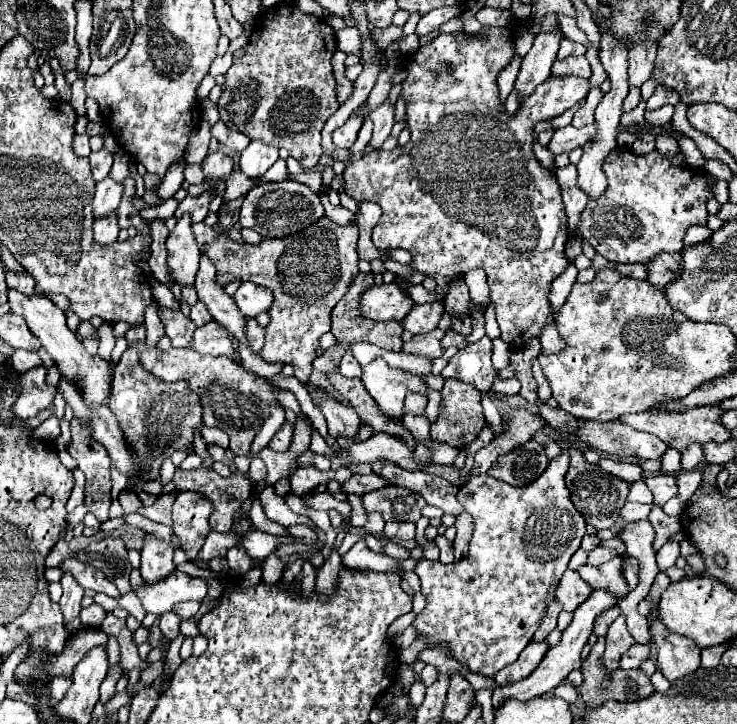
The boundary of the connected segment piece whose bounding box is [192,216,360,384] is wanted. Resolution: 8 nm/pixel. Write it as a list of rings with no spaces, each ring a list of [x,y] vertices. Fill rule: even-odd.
[[[322,216],[312,228],[306,228],[304,232],[296,232],[296,236],[284,236],[276,240],[264,238],[260,244],[248,244],[248,242],[234,242],[228,236],[214,232],[204,222],[192,224],[192,232],[196,236],[198,248],[204,256],[208,256],[216,266],[216,284],[222,288],[234,280],[252,280],[256,284],[264,284],[274,294],[274,304],[268,310],[270,324],[266,326],[266,342],[260,352],[262,360],[268,364],[292,364],[294,376],[306,384],[312,362],[316,358],[316,348],[320,346],[320,336],[330,330],[330,312],[336,306],[336,302],[348,292],[352,286],[352,280],[358,276],[358,254],[356,254],[356,242],[358,242],[358,222],[352,220],[346,226],[336,224],[328,216]]]

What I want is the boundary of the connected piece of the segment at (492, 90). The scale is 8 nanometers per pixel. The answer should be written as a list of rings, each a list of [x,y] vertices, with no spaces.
[[[484,26],[480,32],[476,34],[466,34],[466,32],[452,32],[452,34],[440,34],[438,38],[434,38],[432,42],[420,46],[414,54],[404,56],[404,70],[406,70],[406,80],[402,82],[402,92],[400,96],[406,100],[406,124],[412,132],[410,142],[400,148],[396,146],[392,152],[368,152],[364,154],[364,158],[360,158],[358,162],[352,162],[346,170],[344,170],[344,182],[346,182],[346,192],[348,196],[352,196],[356,202],[360,200],[372,200],[378,202],[382,206],[382,218],[376,224],[374,232],[372,232],[372,242],[376,248],[384,248],[384,246],[400,246],[404,250],[408,250],[412,254],[412,262],[408,264],[408,268],[412,272],[422,272],[424,276],[432,278],[436,282],[434,292],[440,294],[442,298],[448,298],[448,290],[450,290],[450,282],[456,276],[464,276],[468,270],[474,268],[484,268],[486,276],[488,276],[488,286],[490,286],[490,304],[496,312],[496,320],[500,326],[500,338],[510,344],[514,350],[522,350],[530,344],[532,338],[540,338],[542,330],[546,324],[554,322],[552,316],[552,308],[550,308],[550,286],[552,282],[572,264],[564,252],[566,248],[566,240],[568,240],[568,222],[566,222],[566,212],[564,212],[564,204],[562,204],[562,196],[560,196],[560,186],[556,182],[556,178],[536,160],[534,152],[532,152],[532,128],[536,122],[540,120],[548,120],[552,116],[562,114],[564,110],[572,108],[576,102],[580,102],[582,98],[586,98],[586,94],[590,92],[590,84],[584,78],[578,76],[562,76],[562,78],[548,78],[546,82],[542,82],[534,94],[530,98],[526,98],[526,102],[520,104],[516,116],[508,116],[504,106],[498,100],[498,84],[496,78],[498,74],[512,62],[514,52],[516,50],[516,30],[512,26],[506,28],[494,28],[494,26]]]

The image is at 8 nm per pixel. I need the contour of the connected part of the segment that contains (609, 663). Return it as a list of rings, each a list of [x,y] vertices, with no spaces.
[[[620,616],[620,618],[614,620],[614,624],[608,628],[608,636],[606,636],[606,652],[604,652],[604,664],[606,664],[606,670],[618,668],[620,656],[622,656],[630,646],[634,646],[634,638],[630,636],[630,632],[628,632],[628,628],[626,628],[624,616]]]

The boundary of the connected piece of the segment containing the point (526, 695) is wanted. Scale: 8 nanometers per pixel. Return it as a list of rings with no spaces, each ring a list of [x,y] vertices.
[[[600,588],[594,590],[594,592],[588,596],[588,600],[586,600],[584,604],[580,604],[580,608],[574,610],[574,618],[572,618],[570,626],[562,632],[560,644],[554,646],[554,648],[550,648],[550,650],[546,652],[546,656],[542,658],[540,666],[538,666],[528,678],[516,682],[516,684],[510,684],[510,686],[496,688],[496,690],[494,690],[494,694],[492,694],[494,708],[500,706],[506,698],[518,698],[518,700],[532,700],[532,698],[538,698],[538,696],[542,696],[542,694],[554,690],[572,670],[580,668],[580,664],[582,664],[582,662],[580,662],[580,652],[582,652],[584,644],[588,642],[588,638],[590,638],[590,634],[592,634],[592,626],[594,626],[596,616],[602,614],[602,612],[606,612],[606,610],[612,608],[614,604],[616,604],[616,596],[612,596],[608,590],[600,590]]]

